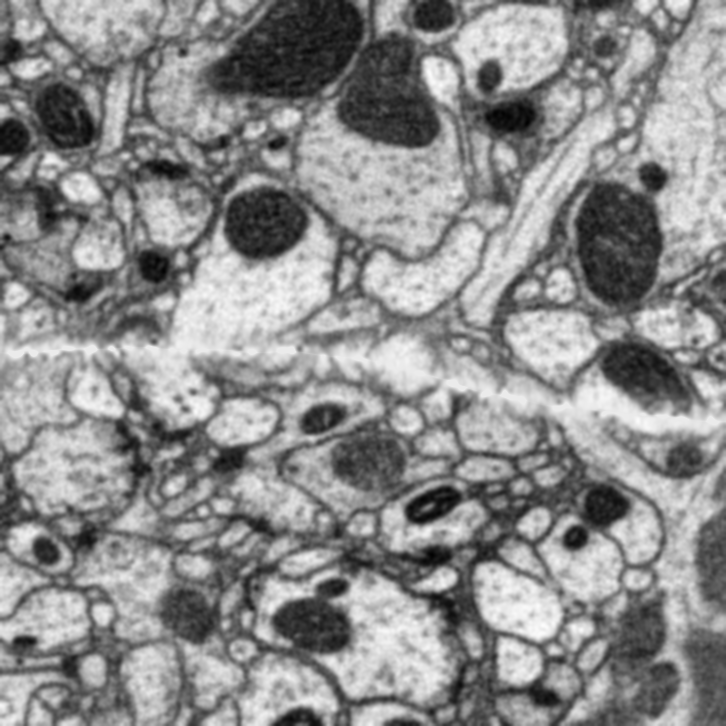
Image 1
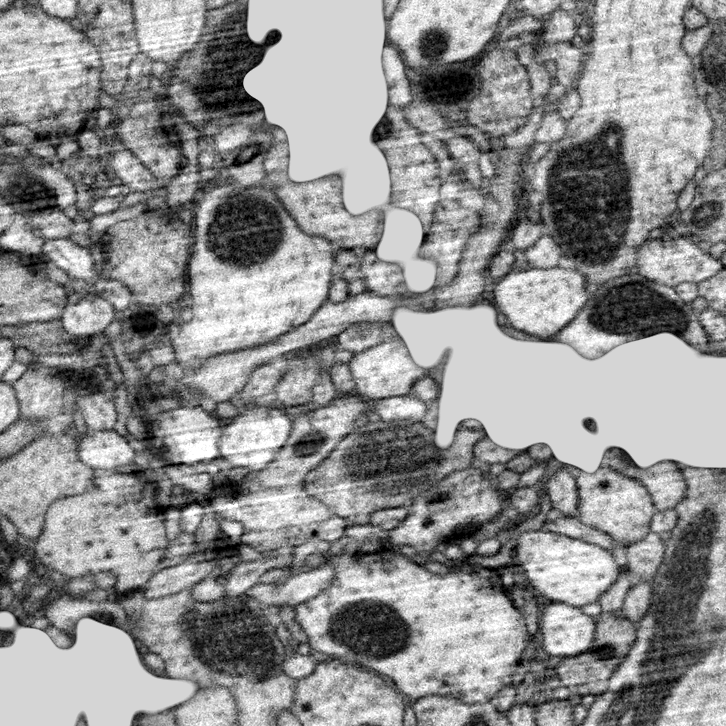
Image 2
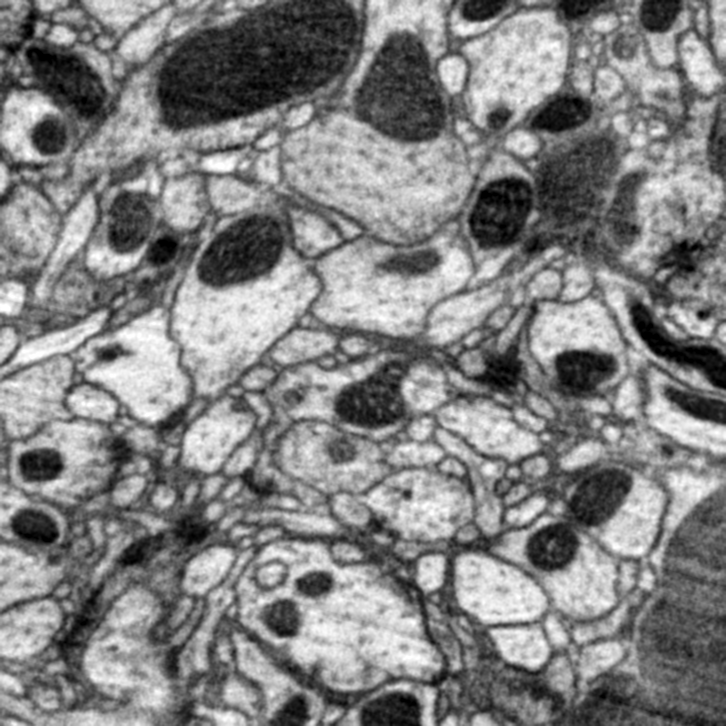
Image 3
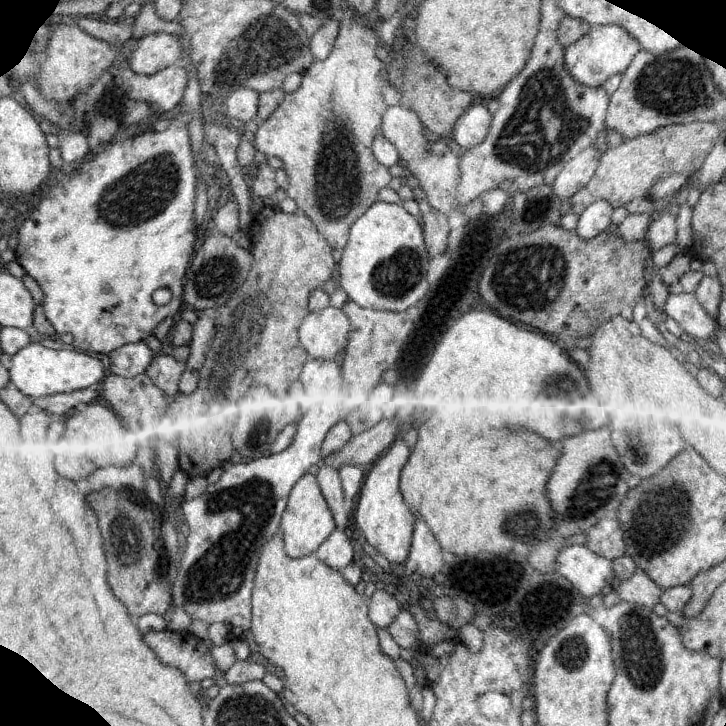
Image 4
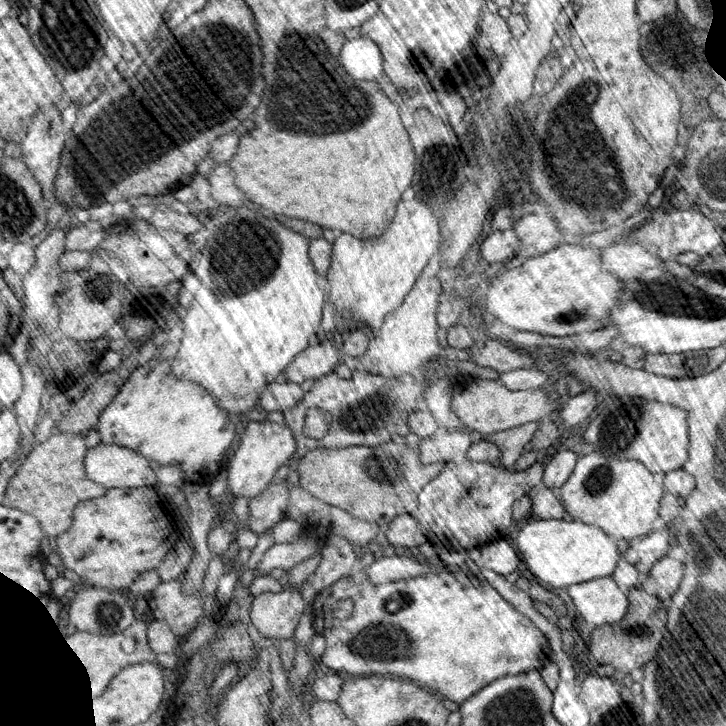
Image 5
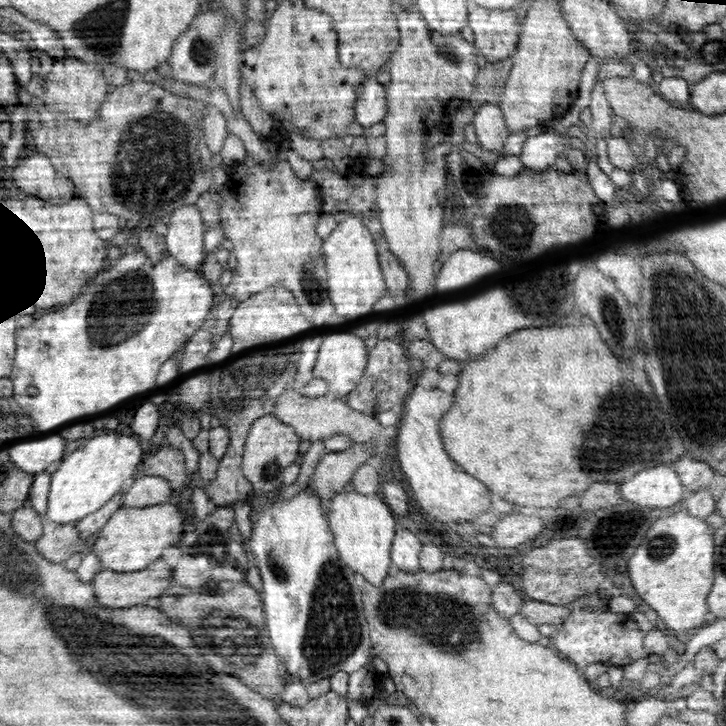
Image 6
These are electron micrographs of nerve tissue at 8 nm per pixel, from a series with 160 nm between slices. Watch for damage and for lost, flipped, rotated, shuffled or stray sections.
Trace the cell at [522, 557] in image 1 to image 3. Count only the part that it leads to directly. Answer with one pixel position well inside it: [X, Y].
[483, 473]

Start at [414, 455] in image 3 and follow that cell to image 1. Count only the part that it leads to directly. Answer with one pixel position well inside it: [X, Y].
[440, 441]

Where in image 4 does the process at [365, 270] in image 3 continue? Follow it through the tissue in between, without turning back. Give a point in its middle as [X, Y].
[380, 513]

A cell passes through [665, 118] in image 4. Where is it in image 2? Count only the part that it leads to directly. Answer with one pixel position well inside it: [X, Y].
[0, 352]

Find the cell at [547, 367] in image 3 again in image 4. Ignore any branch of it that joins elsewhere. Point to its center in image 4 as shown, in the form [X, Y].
[305, 520]

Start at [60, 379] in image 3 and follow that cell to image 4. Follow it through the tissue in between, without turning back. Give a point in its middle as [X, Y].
[478, 31]

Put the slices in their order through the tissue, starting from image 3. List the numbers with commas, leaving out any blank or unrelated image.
3, 5, 1, 2, 6, 4

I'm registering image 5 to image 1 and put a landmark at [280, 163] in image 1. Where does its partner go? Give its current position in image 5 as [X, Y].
[238, 186]

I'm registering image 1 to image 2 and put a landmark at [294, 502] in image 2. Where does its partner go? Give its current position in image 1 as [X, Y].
[273, 486]

